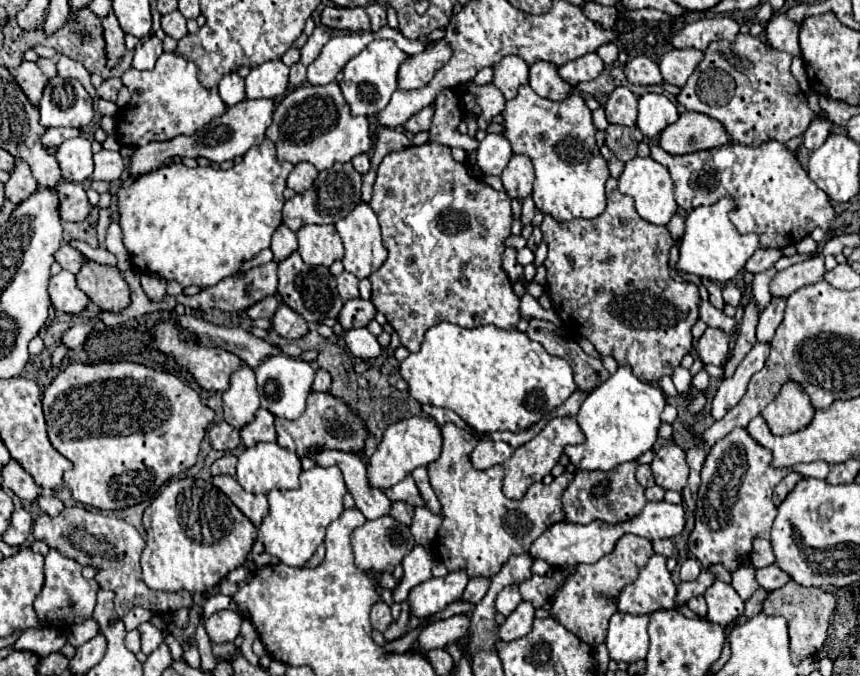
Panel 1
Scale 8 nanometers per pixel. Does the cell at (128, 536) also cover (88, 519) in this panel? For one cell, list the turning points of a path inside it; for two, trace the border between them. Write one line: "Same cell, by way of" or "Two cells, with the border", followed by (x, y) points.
Same cell, by way of (126, 527)

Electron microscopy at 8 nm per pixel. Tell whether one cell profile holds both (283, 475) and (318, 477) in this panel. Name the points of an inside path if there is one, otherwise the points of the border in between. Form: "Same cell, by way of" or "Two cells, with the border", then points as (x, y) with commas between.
Two cells, with the border (266, 495), (269, 492), (271, 492), (271, 490), (274, 489), (292, 490), (299, 488), (299, 476), (302, 471)

